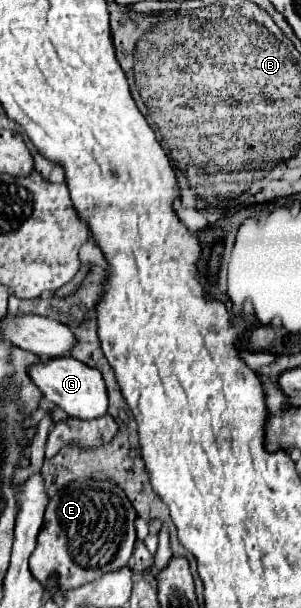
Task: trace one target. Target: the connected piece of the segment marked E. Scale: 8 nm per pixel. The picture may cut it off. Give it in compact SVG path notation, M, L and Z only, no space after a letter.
M80 478L58 490L44 512L44 524L30 556L30 570L44 584L56 572L62 590L72 590L128 564L136 542L136 510L124 490L108 478Z

